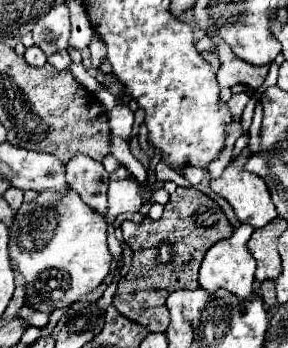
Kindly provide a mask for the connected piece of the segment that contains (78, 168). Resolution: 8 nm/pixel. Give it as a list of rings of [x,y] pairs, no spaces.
[[[73,156],[65,164],[65,178],[67,184],[81,196],[85,204],[89,204],[93,210],[101,212],[105,216],[107,212],[107,186],[109,186],[109,174],[103,168],[101,162],[95,162],[89,156]]]

